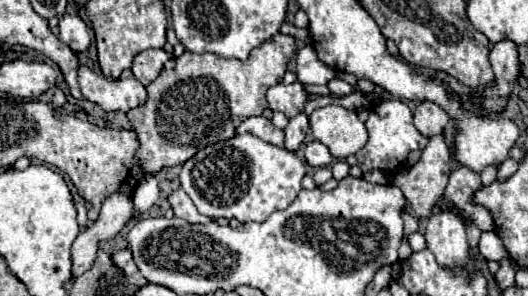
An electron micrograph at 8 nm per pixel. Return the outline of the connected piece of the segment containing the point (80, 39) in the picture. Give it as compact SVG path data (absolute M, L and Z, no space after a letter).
M64 16L58 24L60 28L60 40L66 42L74 52L84 52L90 46L90 34L88 26L78 16Z

